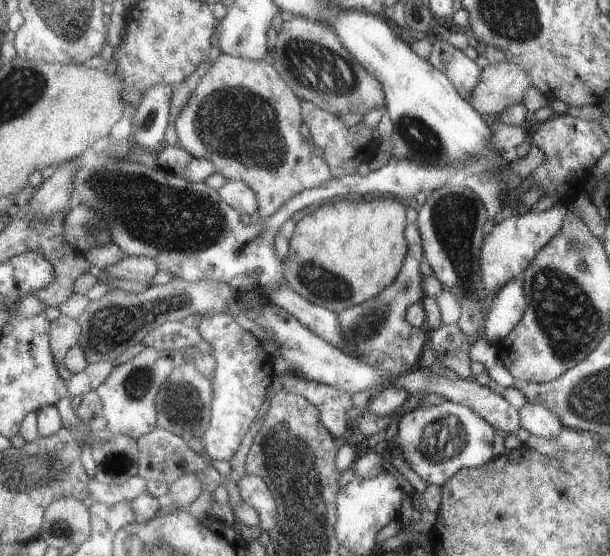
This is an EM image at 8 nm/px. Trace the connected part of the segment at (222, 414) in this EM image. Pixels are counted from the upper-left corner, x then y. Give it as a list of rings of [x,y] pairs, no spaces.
[[[230,313],[204,315],[198,329],[202,338],[215,348],[212,356],[217,362],[217,369],[210,379],[214,391],[211,402],[211,421],[202,441],[209,461],[230,460],[238,452],[246,432],[250,430],[252,422],[260,414],[260,408],[266,402],[270,384],[277,382],[277,376],[274,373],[274,357],[250,330],[242,328],[236,322],[235,315]]]

